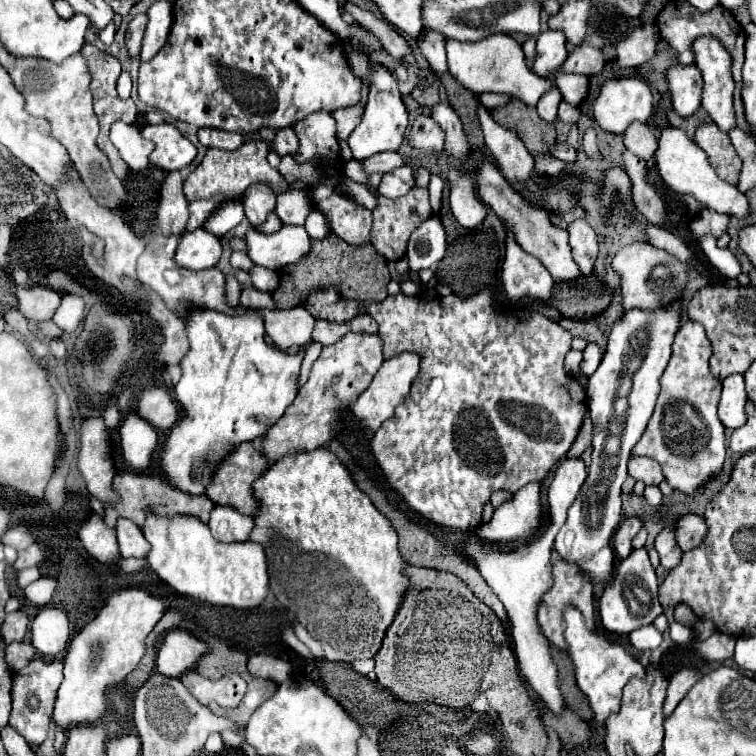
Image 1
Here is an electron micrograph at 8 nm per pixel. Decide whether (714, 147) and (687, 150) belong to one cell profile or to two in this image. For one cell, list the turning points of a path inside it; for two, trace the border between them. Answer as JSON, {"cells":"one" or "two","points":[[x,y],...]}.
{"cells":"two","points":[[693,139],[708,155],[708,160],[714,167],[715,173],[718,173],[718,176],[724,182],[737,186]]}

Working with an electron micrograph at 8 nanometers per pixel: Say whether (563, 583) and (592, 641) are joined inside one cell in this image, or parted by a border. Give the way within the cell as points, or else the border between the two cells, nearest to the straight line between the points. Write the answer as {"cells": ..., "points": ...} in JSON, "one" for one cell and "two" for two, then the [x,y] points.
{"cells":"two","points":[[567,651],[567,642],[563,635],[563,613],[568,606],[573,605],[574,608],[582,612],[587,627],[591,631],[595,631]]}

